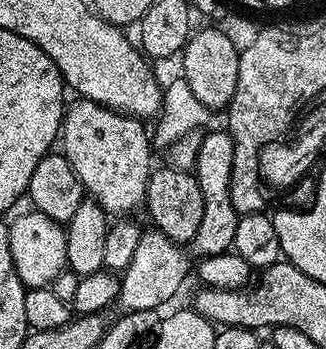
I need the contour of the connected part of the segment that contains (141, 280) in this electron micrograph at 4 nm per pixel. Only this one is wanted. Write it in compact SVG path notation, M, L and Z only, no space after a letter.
M153 228L142 233L140 244L136 244L136 252L132 255L132 264L128 264L128 268L120 274L117 309L122 312L155 311L171 299L184 278L192 274L192 262L190 266L190 254L186 250L189 249L165 238Z

